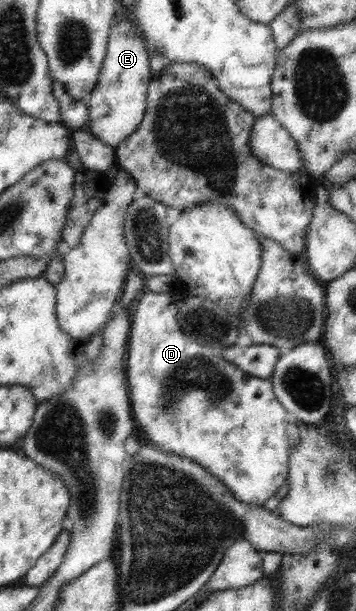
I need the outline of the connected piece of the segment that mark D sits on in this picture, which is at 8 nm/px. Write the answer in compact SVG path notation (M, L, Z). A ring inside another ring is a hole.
M177 287L169 293L153 293L144 289L130 318L131 330L124 369L138 434L157 449L190 458L204 466L237 500L263 507L269 498L276 496L288 477L290 450L286 428L290 417L277 401L272 384L267 379L256 378L239 370L211 346L201 345L180 329L176 302L182 294Z

